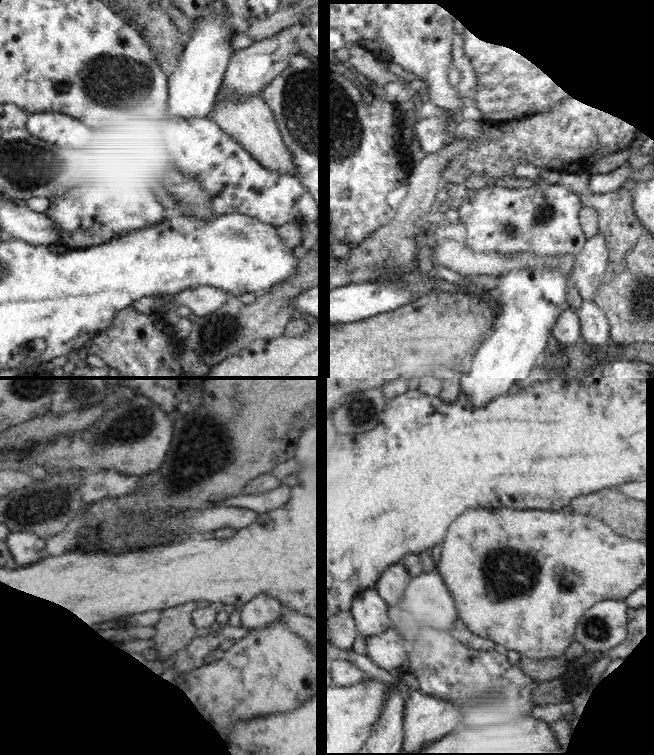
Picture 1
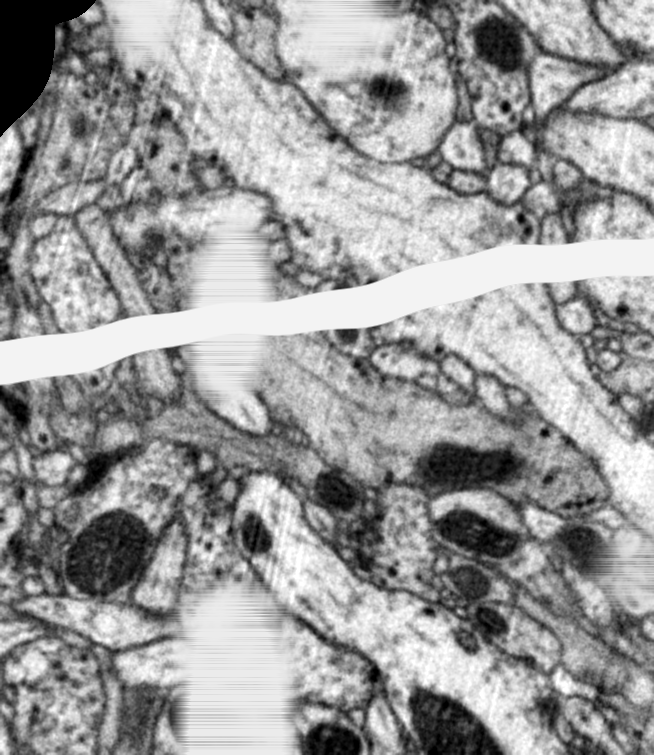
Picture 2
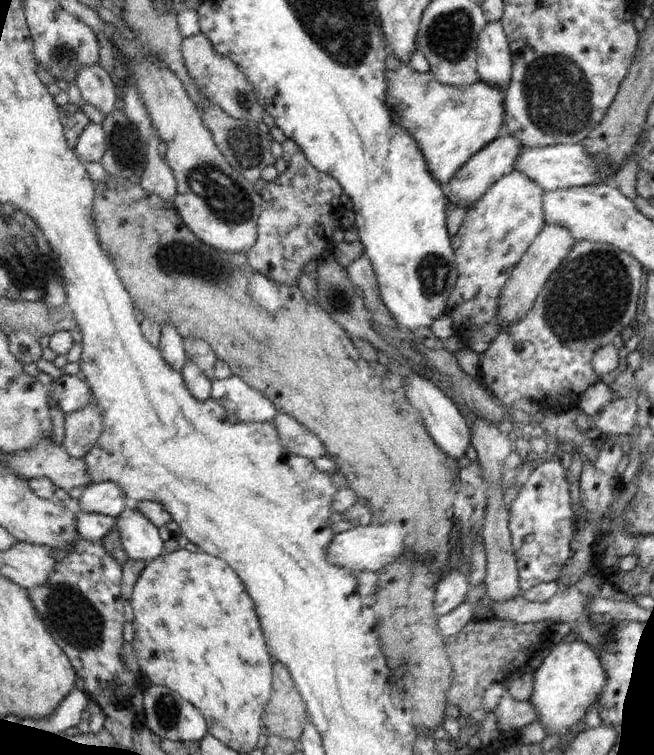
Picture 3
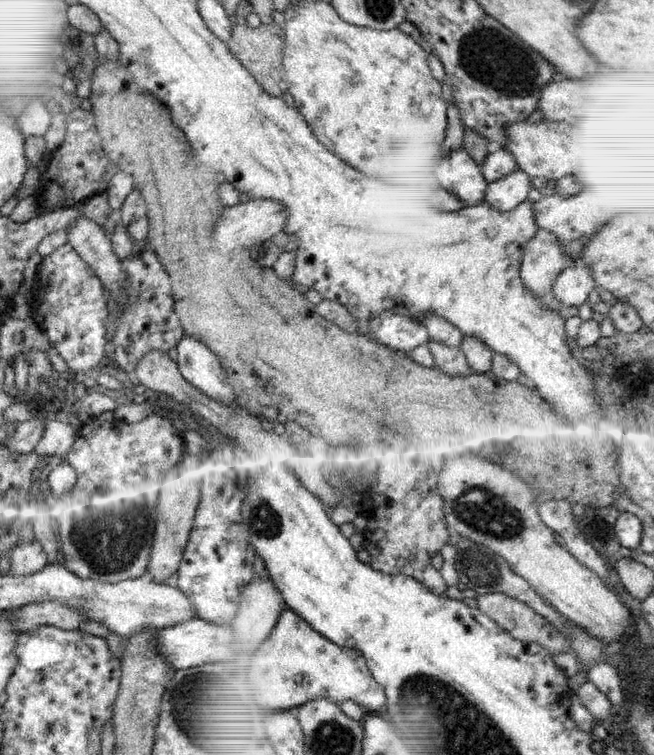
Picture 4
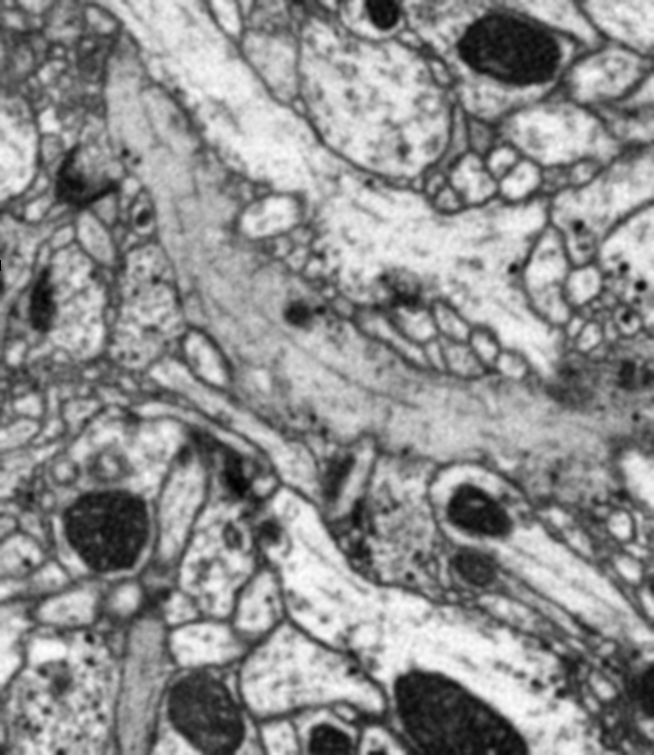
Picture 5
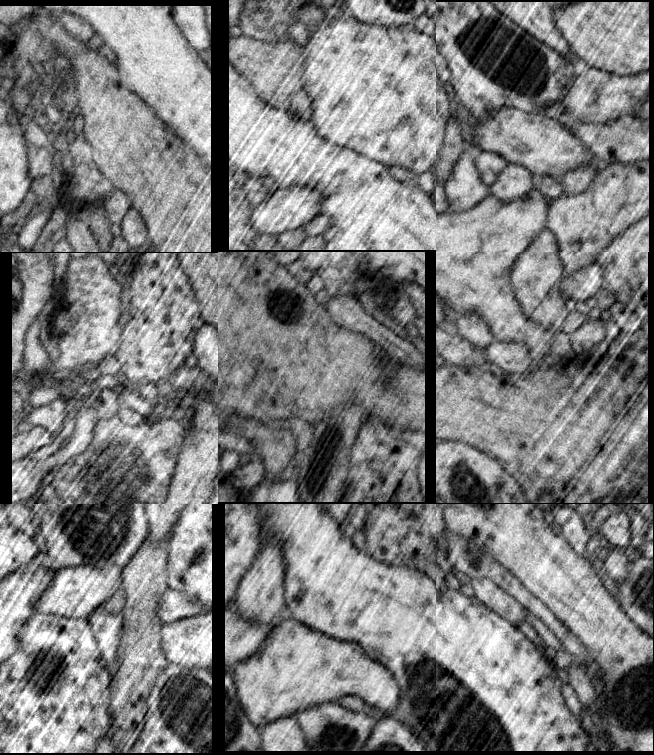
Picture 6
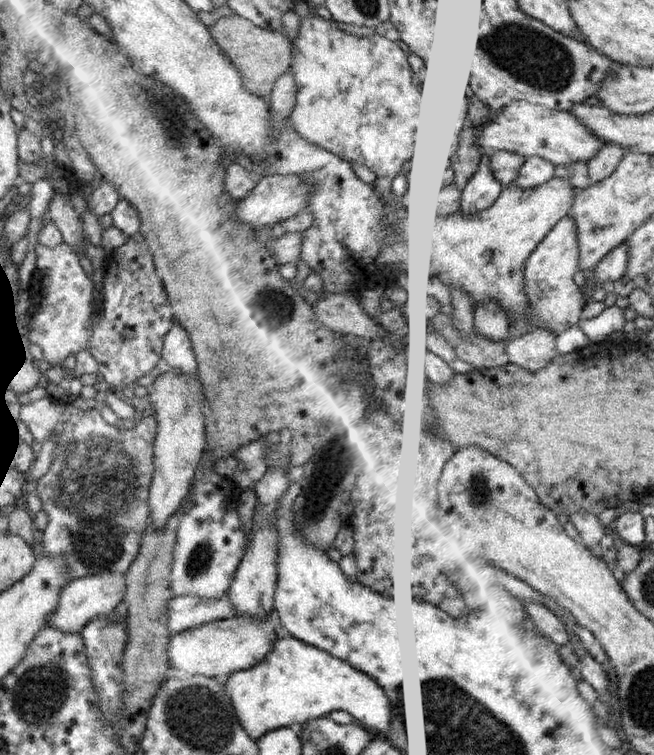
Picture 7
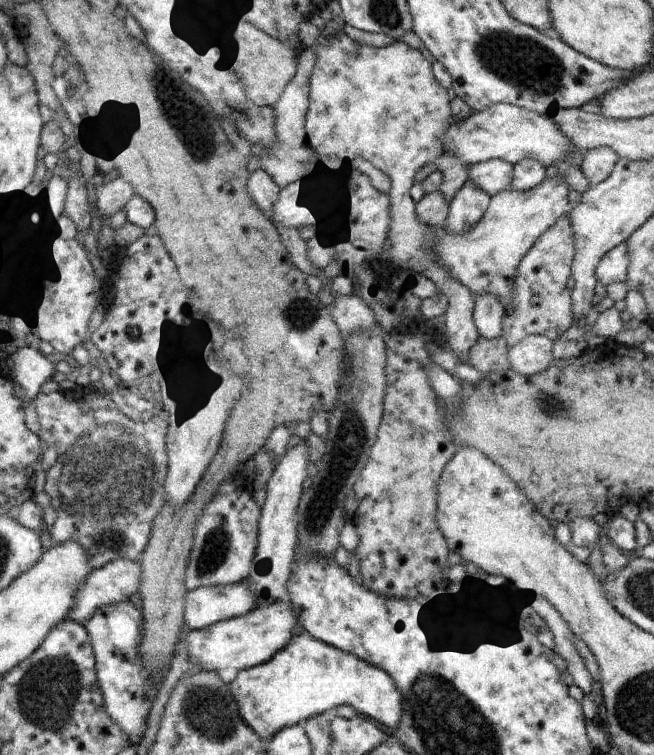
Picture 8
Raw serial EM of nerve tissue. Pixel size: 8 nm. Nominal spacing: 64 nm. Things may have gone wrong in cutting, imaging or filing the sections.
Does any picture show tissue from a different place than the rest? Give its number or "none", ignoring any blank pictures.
none

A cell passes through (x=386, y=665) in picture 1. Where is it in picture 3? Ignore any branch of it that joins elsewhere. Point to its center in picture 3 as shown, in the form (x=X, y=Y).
(x=91, y=525)

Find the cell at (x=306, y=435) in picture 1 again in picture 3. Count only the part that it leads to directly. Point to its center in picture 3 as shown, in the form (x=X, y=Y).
(x=235, y=395)

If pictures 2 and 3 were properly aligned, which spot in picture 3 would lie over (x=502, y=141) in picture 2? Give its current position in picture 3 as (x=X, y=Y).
(x=101, y=534)

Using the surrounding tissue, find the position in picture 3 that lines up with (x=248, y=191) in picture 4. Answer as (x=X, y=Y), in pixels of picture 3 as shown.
(x=343, y=580)

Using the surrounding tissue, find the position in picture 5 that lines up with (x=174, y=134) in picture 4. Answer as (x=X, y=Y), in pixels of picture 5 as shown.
(x=188, y=137)

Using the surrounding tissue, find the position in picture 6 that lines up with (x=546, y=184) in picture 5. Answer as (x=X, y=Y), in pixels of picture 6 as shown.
(x=535, y=193)

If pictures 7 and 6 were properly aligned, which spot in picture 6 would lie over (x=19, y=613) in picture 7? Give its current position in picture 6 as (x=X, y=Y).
(x=22, y=596)

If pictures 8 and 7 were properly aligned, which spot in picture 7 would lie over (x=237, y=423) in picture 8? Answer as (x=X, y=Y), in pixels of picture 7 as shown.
(x=221, y=428)

